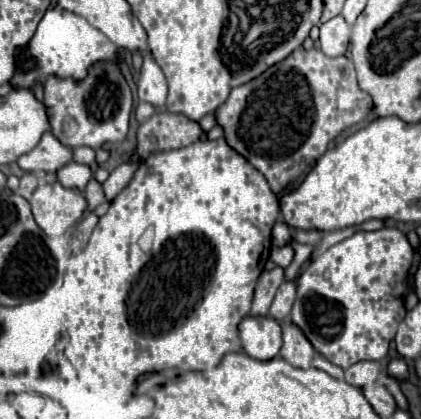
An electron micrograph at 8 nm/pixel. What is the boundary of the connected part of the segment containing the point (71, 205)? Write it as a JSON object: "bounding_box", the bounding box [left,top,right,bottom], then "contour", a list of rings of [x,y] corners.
{"bounding_box":[32,183,86,237],"contour":[[[44,183],[32,195],[32,215],[38,227],[56,237],[68,231],[84,213],[86,199],[78,189],[66,189],[60,183]]]}

